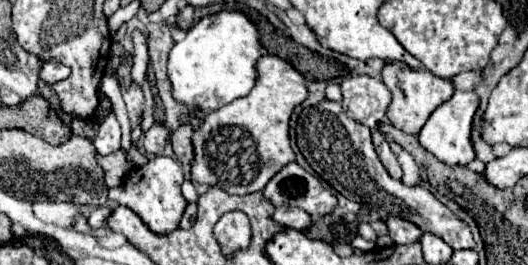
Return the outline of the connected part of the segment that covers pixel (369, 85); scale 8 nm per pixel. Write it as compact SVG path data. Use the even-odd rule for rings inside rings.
M365 74L345 78L341 82L341 94L341 106L345 114L369 128L377 128L391 102L391 92L387 86L381 80Z

